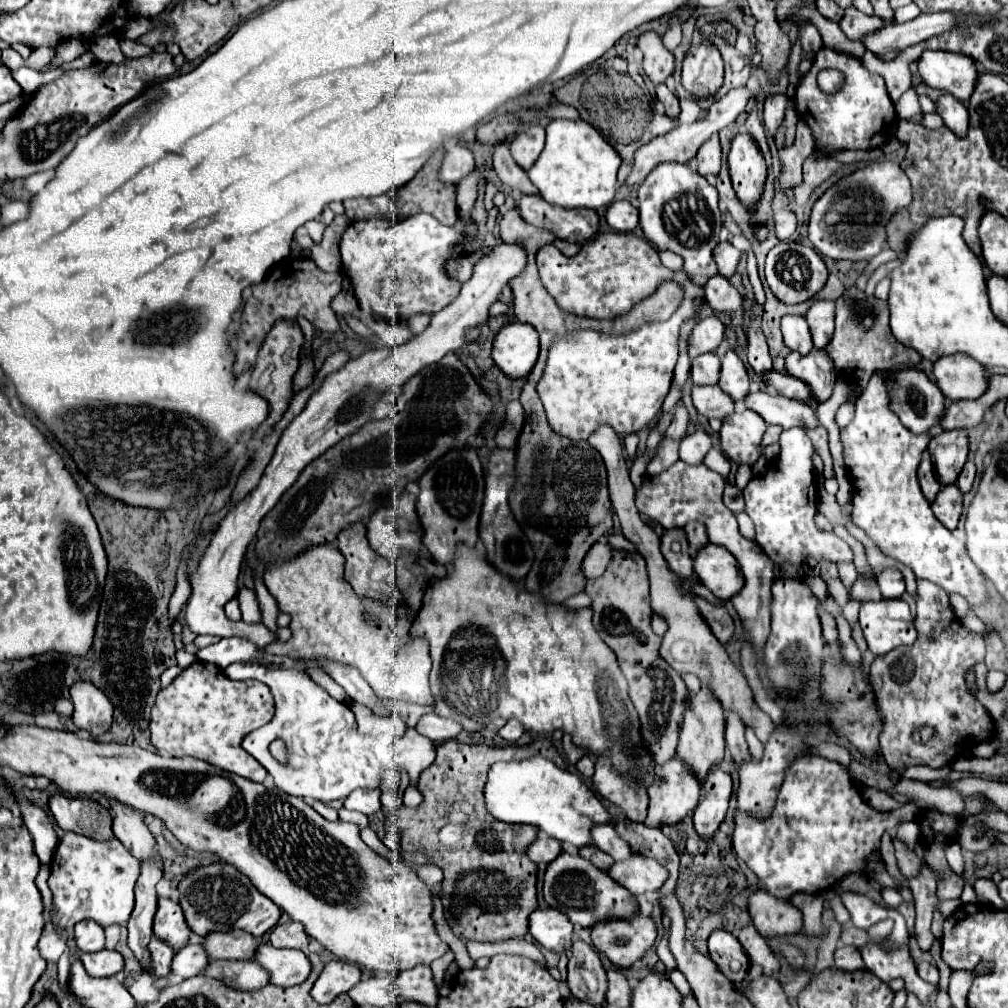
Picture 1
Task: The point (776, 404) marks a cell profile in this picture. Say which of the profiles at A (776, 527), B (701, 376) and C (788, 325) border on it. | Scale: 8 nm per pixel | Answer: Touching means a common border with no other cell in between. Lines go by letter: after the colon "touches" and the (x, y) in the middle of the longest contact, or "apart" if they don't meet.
A: touches (794, 426)
B: apart
C: apart

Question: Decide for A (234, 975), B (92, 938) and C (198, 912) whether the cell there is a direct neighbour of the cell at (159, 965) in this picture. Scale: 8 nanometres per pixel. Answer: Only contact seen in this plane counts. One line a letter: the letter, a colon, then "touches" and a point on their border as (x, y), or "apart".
A: apart
B: apart
C: apart

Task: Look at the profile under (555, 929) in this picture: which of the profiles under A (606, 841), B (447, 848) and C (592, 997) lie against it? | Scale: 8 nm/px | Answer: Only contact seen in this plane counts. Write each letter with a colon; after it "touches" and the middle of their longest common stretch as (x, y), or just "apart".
A: apart
B: touches (528, 917)
C: touches (571, 944)

